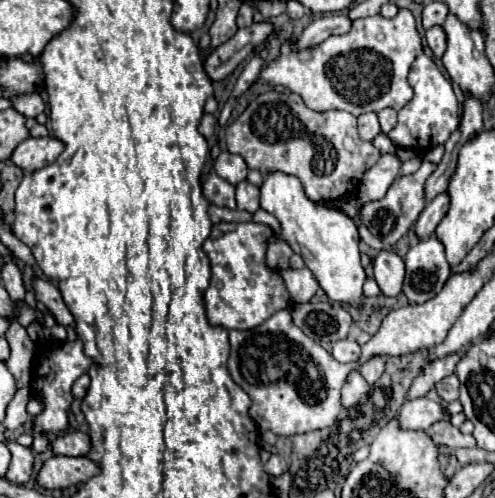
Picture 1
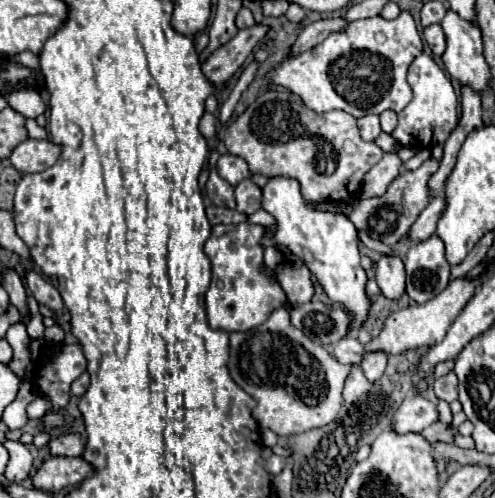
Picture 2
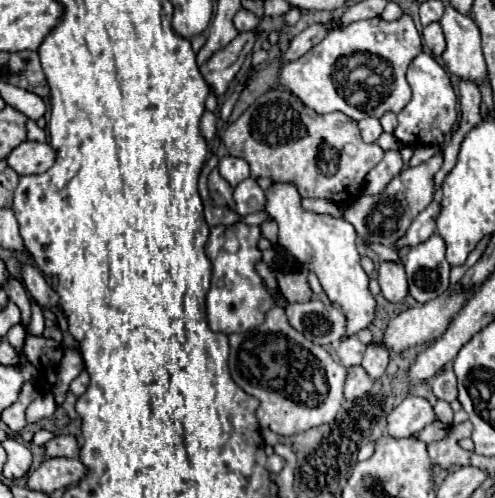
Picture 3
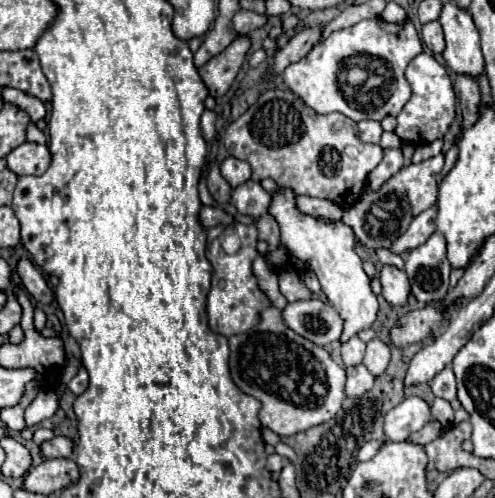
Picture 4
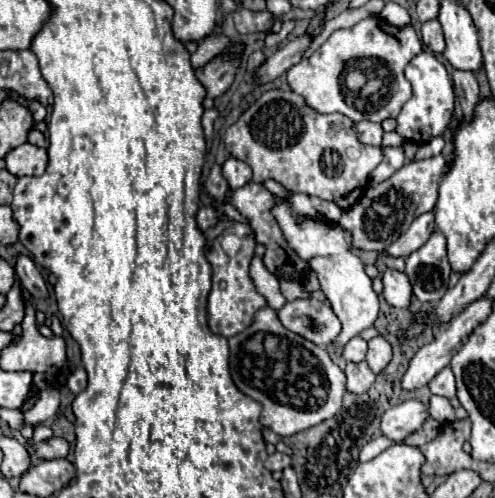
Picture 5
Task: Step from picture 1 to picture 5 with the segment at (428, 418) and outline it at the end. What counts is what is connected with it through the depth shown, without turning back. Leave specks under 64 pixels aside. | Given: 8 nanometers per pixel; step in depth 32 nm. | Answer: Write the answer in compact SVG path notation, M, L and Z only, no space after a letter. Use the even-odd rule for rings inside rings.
M404 400L382 416L382 434L394 442L402 442L408 434L416 432L428 420L428 406L420 400Z

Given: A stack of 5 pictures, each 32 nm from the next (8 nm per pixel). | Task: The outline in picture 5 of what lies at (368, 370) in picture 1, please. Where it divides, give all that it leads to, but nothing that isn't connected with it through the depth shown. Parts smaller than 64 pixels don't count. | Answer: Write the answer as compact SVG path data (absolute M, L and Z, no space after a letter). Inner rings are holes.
M376 336L368 342L368 352L366 352L366 364L370 366L370 370L374 374L380 374L388 362L392 358L392 348L390 344L382 338L382 336Z

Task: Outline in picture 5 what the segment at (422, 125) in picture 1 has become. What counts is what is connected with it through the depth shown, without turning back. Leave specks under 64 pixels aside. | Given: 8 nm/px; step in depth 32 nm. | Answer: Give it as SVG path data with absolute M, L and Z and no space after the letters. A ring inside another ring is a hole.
M422 50L418 56L410 60L406 66L406 78L412 84L412 98L404 104L402 112L398 114L398 126L396 132L414 144L430 142L436 136L442 136L448 124L454 116L454 90L452 90L452 78L442 62L436 60L436 56L428 50Z

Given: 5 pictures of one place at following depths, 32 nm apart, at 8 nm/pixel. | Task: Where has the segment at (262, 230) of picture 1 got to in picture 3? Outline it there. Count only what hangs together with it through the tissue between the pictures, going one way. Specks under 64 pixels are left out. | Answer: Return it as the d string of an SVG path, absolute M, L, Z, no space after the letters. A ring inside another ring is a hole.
M244 222L210 228L210 238L206 242L206 256L212 262L212 286L206 296L206 314L208 314L208 324L214 332L224 332L224 334L248 332L250 328L262 324L266 312L274 308L282 298L278 290L266 288L264 280L256 272L256 264L262 260L262 252L258 248L260 234L262 234L260 226L248 226ZM228 236L236 236L240 242L236 254L226 252L224 248Z

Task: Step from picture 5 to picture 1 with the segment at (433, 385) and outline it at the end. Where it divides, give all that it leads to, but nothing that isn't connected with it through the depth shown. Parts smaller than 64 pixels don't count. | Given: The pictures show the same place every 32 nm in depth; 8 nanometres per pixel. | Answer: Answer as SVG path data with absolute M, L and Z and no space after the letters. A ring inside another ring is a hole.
M456 374L444 378L438 386L436 386L438 394L442 396L442 400L446 402L452 402L452 400L458 400L458 390L460 390L460 380Z

